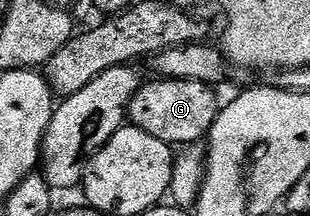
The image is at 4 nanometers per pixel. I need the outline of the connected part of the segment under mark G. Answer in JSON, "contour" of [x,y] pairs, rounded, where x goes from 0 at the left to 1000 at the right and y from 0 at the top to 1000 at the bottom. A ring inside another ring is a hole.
{"contour":[[[523,361],[490,375],[471,375],[435,426],[410,514],[413,560],[500,630],[500,648],[526,648],[561,685],[610,685],[635,667],[645,639],[648,653],[671,644],[674,597],[700,551],[703,421],[642,370]]]}

